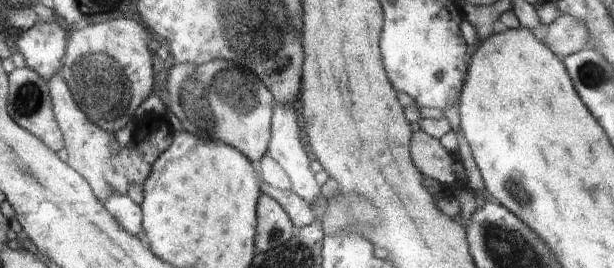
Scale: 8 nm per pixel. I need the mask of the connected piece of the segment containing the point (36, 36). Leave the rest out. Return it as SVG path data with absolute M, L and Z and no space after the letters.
M62 21L40 23L30 27L16 42L17 51L22 54L26 67L35 70L49 81L62 68L62 56L70 30L60 28Z

